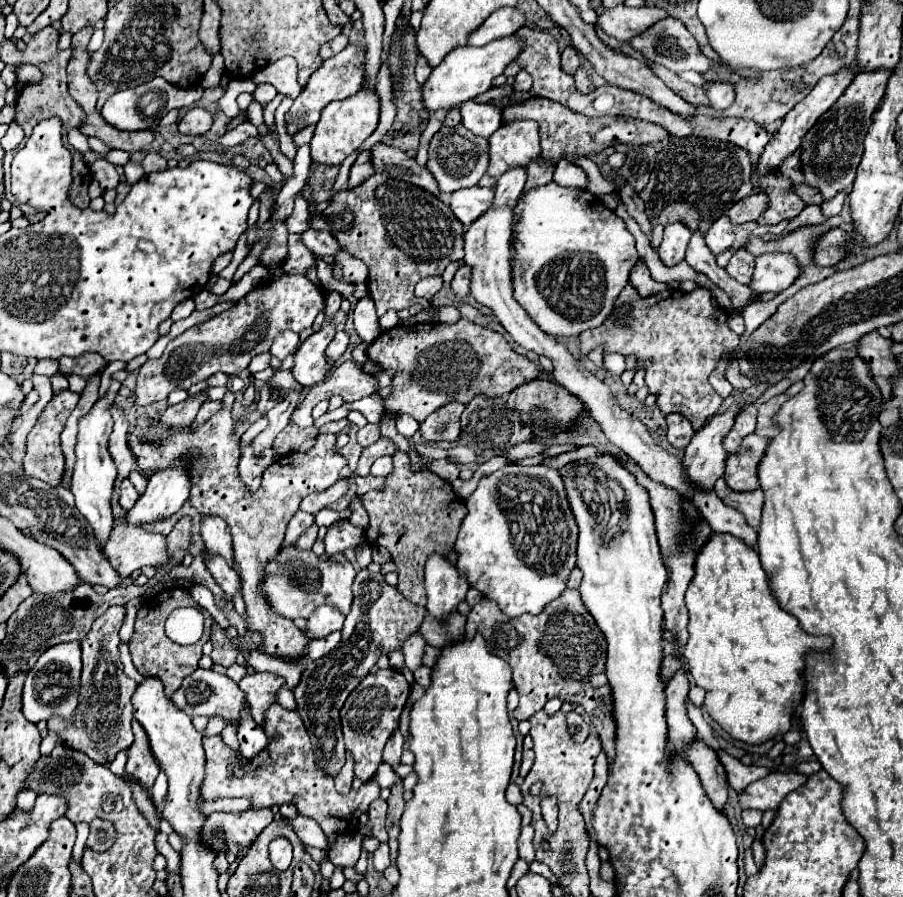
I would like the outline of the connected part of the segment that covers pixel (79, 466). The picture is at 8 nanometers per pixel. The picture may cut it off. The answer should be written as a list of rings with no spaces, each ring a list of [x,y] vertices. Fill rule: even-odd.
[[[112,379],[112,385],[106,391],[106,395],[102,399],[98,399],[94,403],[94,407],[80,419],[78,443],[76,443],[76,467],[74,467],[72,483],[70,483],[70,491],[76,497],[76,507],[90,521],[100,547],[108,539],[112,525],[114,525],[110,499],[112,499],[112,489],[114,489],[114,481],[116,481],[116,463],[108,451],[108,441],[110,441],[112,427],[114,427],[110,409],[114,405],[114,399],[116,399],[120,387],[122,387],[122,383]]]

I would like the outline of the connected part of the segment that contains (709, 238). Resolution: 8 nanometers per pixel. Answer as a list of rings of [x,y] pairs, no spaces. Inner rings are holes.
[[[722,215],[710,225],[710,229],[706,231],[706,243],[714,255],[726,251],[734,243],[734,231],[728,215]]]

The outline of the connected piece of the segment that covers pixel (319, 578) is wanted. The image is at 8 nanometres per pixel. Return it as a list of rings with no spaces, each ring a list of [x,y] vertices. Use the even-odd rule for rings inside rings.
[[[296,545],[292,547],[282,547],[278,557],[266,565],[266,579],[260,585],[262,593],[270,601],[272,609],[276,609],[280,615],[288,619],[304,617],[308,619],[316,607],[320,605],[332,605],[344,615],[350,613],[352,607],[352,583],[354,583],[356,571],[354,567],[346,561],[334,561],[326,555],[314,555],[312,551],[302,551]]]

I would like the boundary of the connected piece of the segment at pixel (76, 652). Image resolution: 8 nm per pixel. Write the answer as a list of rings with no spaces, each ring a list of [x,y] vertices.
[[[80,641],[60,643],[50,647],[40,655],[36,667],[26,673],[24,695],[22,695],[22,711],[28,721],[48,721],[52,715],[64,715],[66,719],[76,709],[76,691],[80,687]]]

